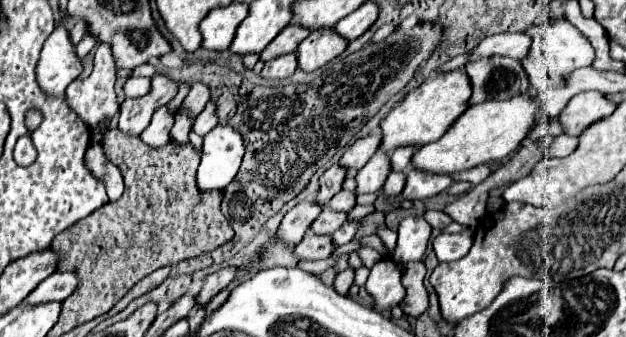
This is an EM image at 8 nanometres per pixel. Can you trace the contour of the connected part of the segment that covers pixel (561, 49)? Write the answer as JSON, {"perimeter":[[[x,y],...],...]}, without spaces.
{"perimeter":[[[554,17],[546,31],[546,67],[554,87],[564,85],[568,75],[594,63],[594,49],[588,39],[564,17]]]}

